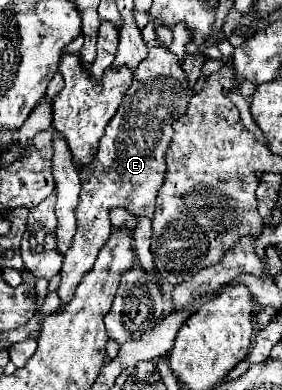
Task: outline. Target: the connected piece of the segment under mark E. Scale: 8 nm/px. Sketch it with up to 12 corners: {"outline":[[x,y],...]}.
{"outline":[[151,47],[79,169],[61,303],[109,239],[111,207],[153,217],[193,87]]}

